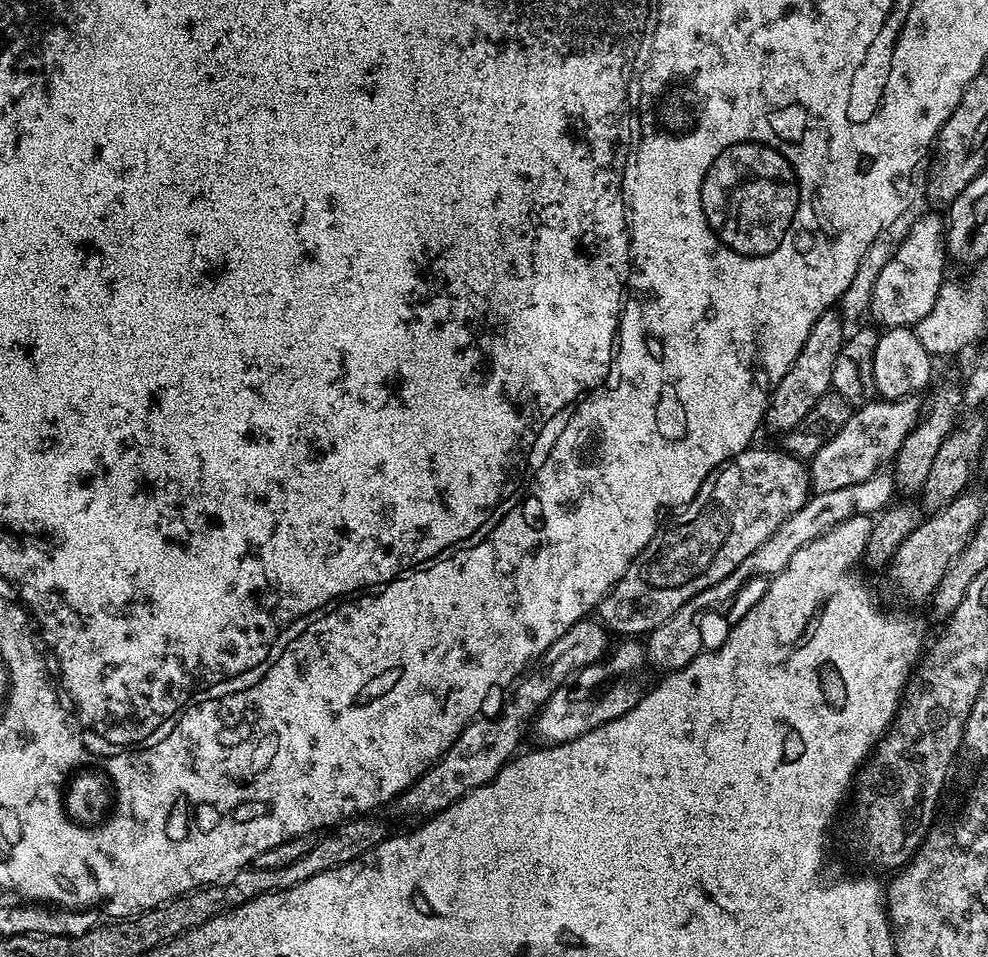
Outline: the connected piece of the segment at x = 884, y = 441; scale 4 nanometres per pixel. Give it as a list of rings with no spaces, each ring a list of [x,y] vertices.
[[[919,395],[903,396],[900,400],[886,400],[876,398],[873,404],[864,404],[855,409],[846,422],[832,436],[825,439],[823,446],[819,448],[813,456],[810,457],[810,484],[816,492],[825,492],[826,490],[838,490],[842,486],[854,486],[858,482],[866,482],[870,477],[875,476],[877,472],[885,467],[884,463],[891,461],[900,453],[901,446],[906,442],[906,438],[911,432],[915,431],[916,425],[922,419],[920,412]]]

